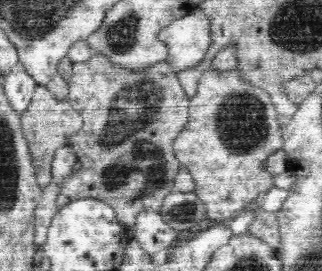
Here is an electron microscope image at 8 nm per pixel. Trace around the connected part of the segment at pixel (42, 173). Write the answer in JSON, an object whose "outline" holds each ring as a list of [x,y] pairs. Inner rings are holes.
{"outline":[[[38,85],[28,111],[21,114],[20,126],[23,135],[25,135],[27,146],[29,146],[34,177],[36,177],[38,187],[41,190],[52,183],[53,174],[51,169],[56,152],[61,147],[69,146],[70,137],[82,128],[82,120],[81,115],[73,109],[69,99],[57,100],[44,86]]]}

